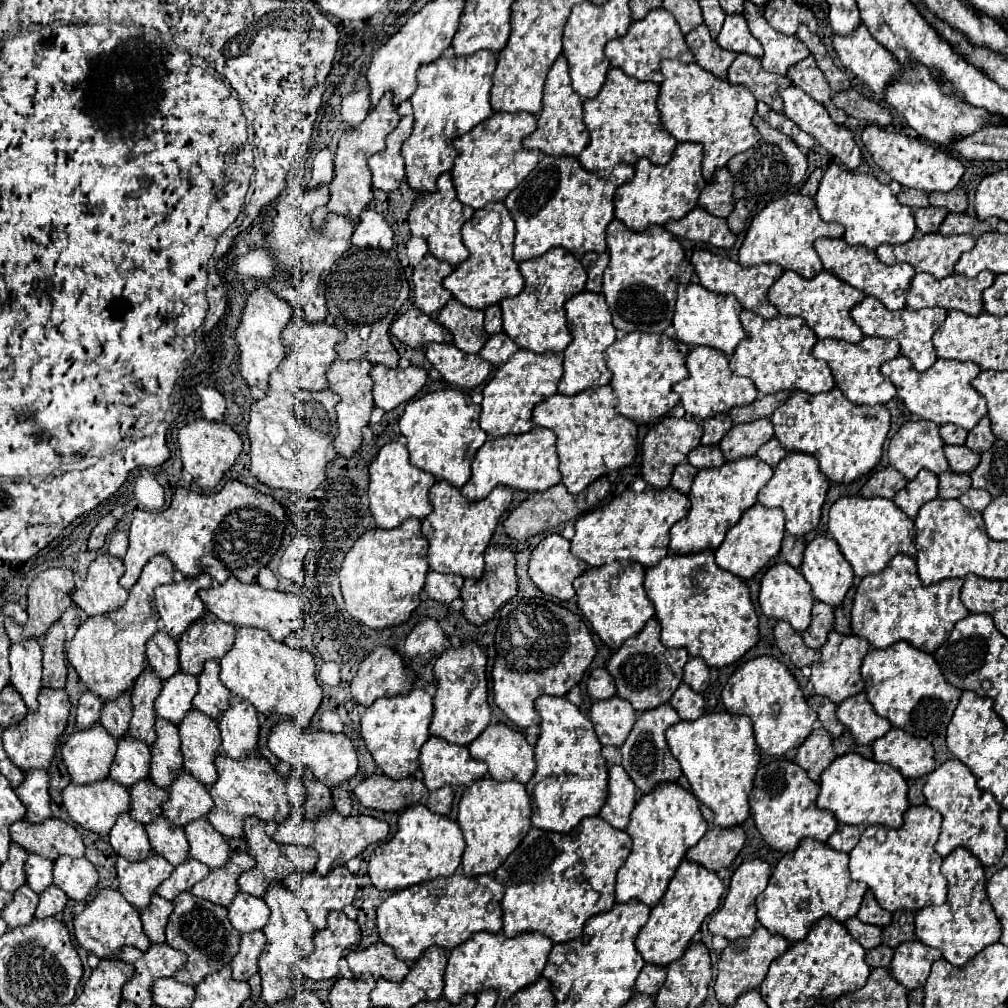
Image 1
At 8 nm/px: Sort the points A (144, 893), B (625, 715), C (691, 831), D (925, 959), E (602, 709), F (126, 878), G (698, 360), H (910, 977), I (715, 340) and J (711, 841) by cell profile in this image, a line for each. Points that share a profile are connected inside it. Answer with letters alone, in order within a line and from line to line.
A F
B E
C
D H
G
I
J

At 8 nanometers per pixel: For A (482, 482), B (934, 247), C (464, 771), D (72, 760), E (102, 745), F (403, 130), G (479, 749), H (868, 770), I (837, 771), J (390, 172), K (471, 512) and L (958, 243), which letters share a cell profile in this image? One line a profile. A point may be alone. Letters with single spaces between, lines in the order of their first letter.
A
B L
C
D E
F J
G
H I
K

